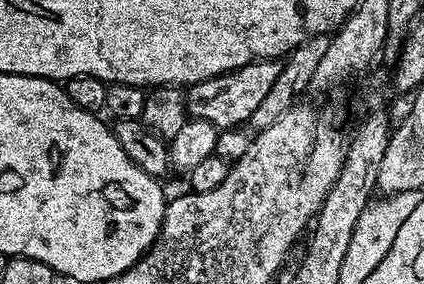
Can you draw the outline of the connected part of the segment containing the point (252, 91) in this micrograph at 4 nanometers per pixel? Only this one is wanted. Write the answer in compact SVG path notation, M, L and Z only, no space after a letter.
M276 59L255 61L246 67L238 67L234 71L218 75L214 79L187 86L184 107L189 118L202 119L217 131L247 126L252 120L254 110L262 104L262 99L266 99L270 87L274 87L274 82L278 80L280 66L281 62Z

